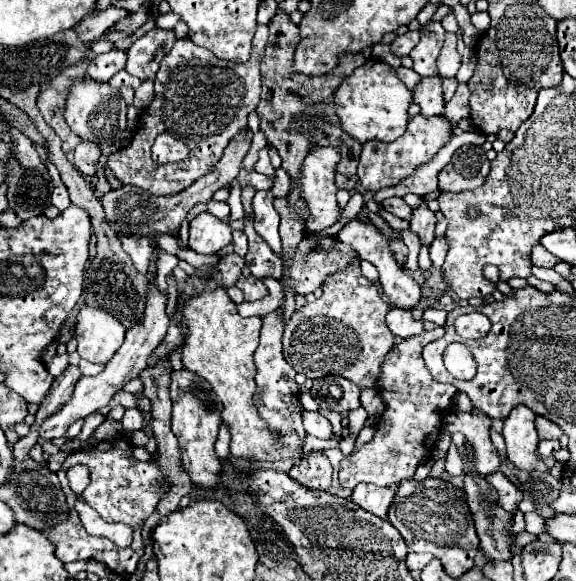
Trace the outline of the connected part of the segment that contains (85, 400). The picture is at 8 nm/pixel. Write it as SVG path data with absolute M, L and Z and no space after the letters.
M148 278L148 282L152 282L152 290L148 290L148 306L144 306L144 318L140 318L140 322L136 322L136 326L132 326L132 330L126 330L126 340L124 346L116 352L116 356L108 362L108 366L98 374L98 376L82 376L76 382L74 394L72 398L50 418L46 418L38 430L40 438L44 440L52 440L58 436L64 436L68 426L80 418L86 418L88 414L96 412L98 408L106 406L112 396L124 388L126 382L134 380L140 376L140 372L146 368L146 360L152 354L152 350L164 340L166 330L168 330L168 316L166 316L166 302L168 302L168 292L166 290L158 290L158 286L154 284L154 278Z

